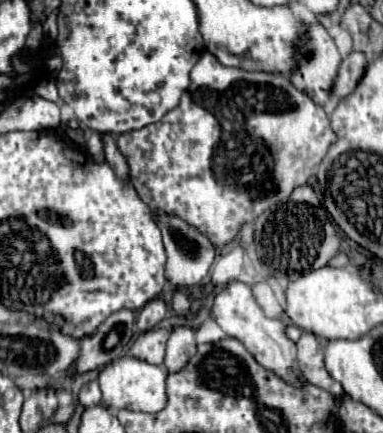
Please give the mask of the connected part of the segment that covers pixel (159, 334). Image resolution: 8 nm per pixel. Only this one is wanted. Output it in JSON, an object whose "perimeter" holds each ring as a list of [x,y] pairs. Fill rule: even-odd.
{"perimeter":[[[160,327],[160,329],[152,329],[152,331],[144,331],[136,337],[136,341],[132,343],[130,351],[134,357],[144,359],[152,365],[162,365],[164,361],[164,353],[166,353],[166,341],[168,341],[168,329]]]}

